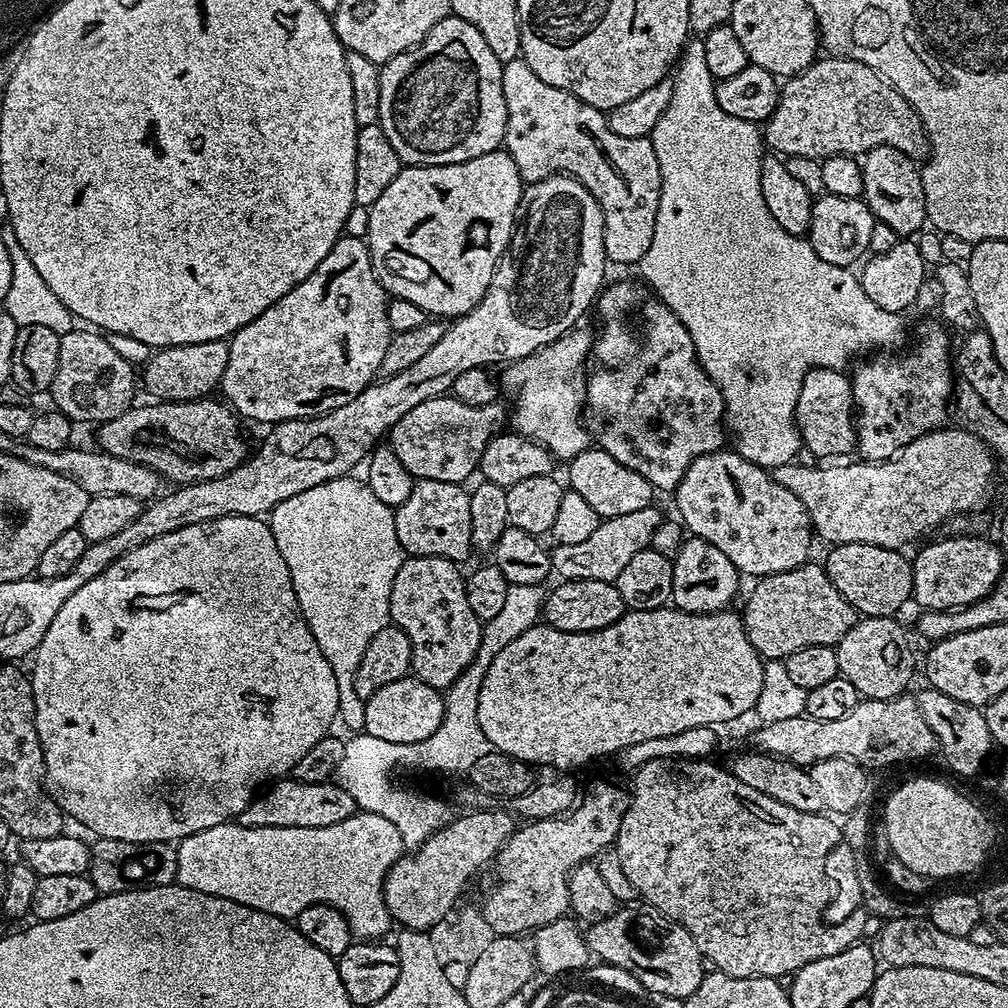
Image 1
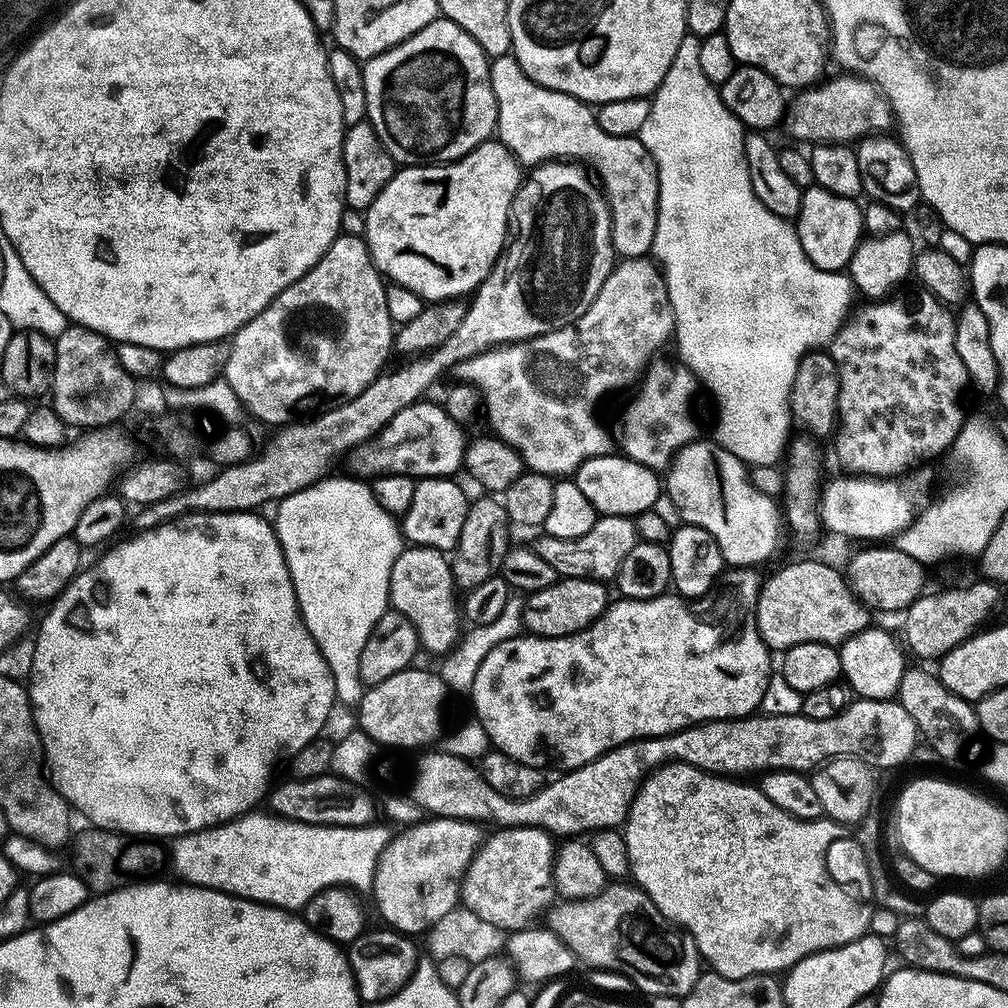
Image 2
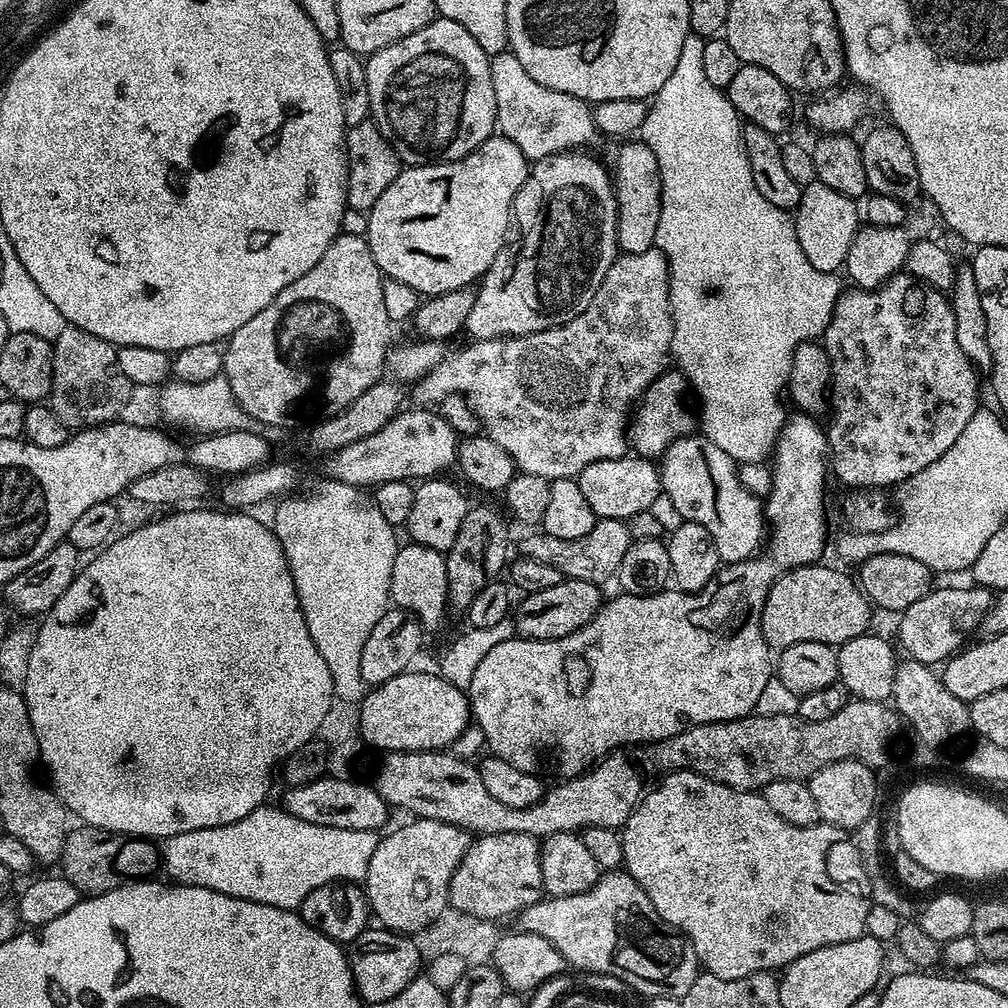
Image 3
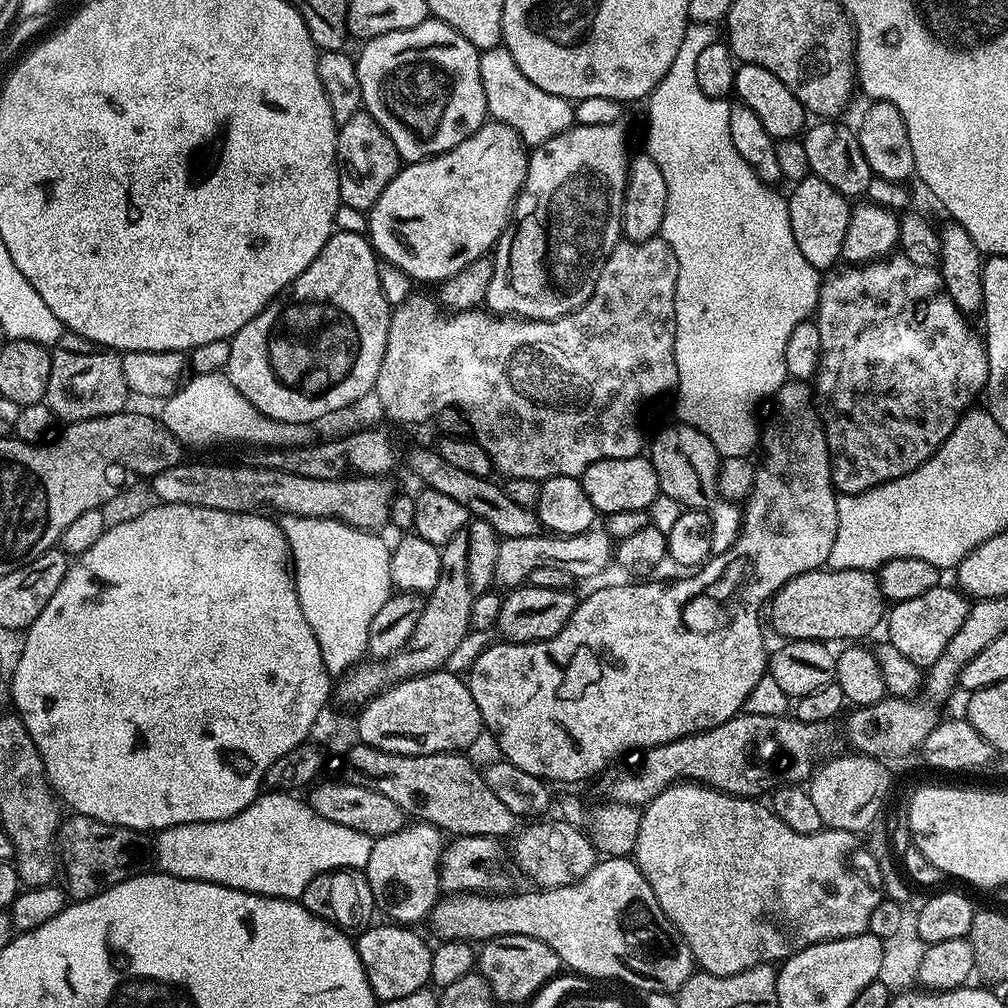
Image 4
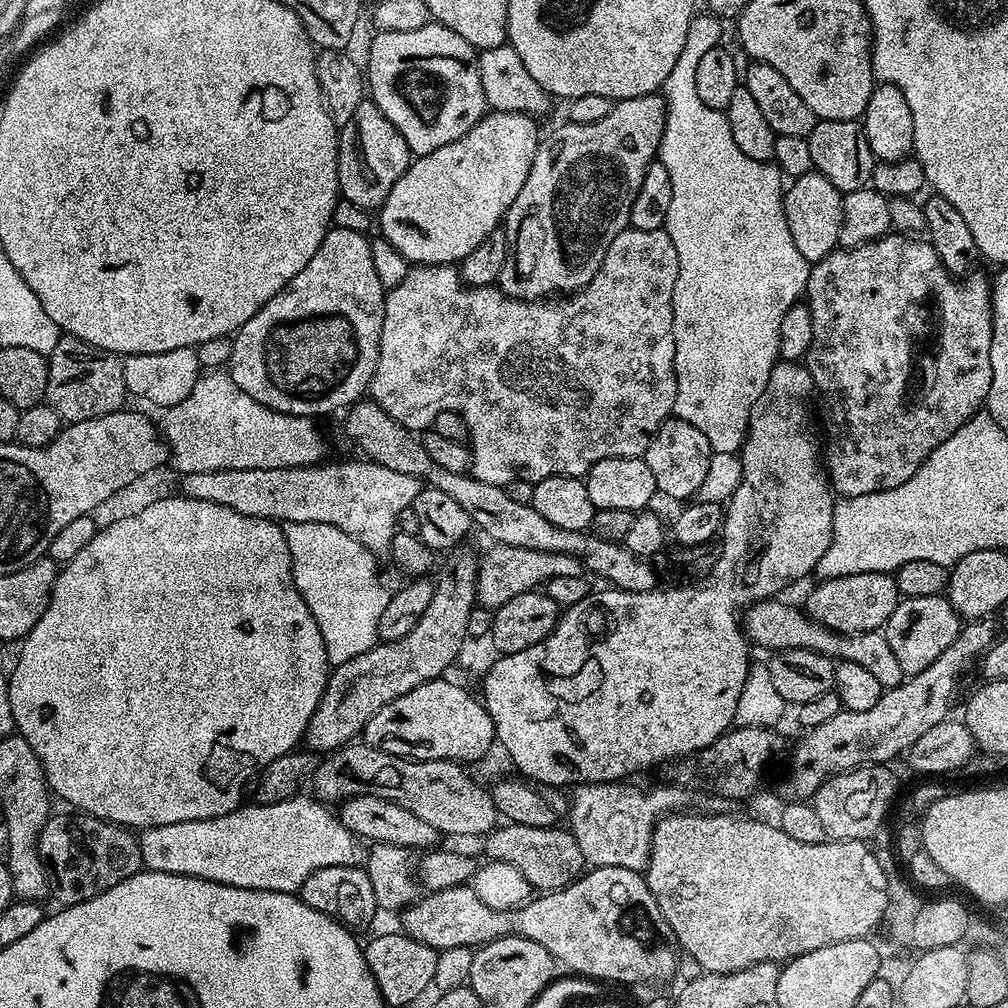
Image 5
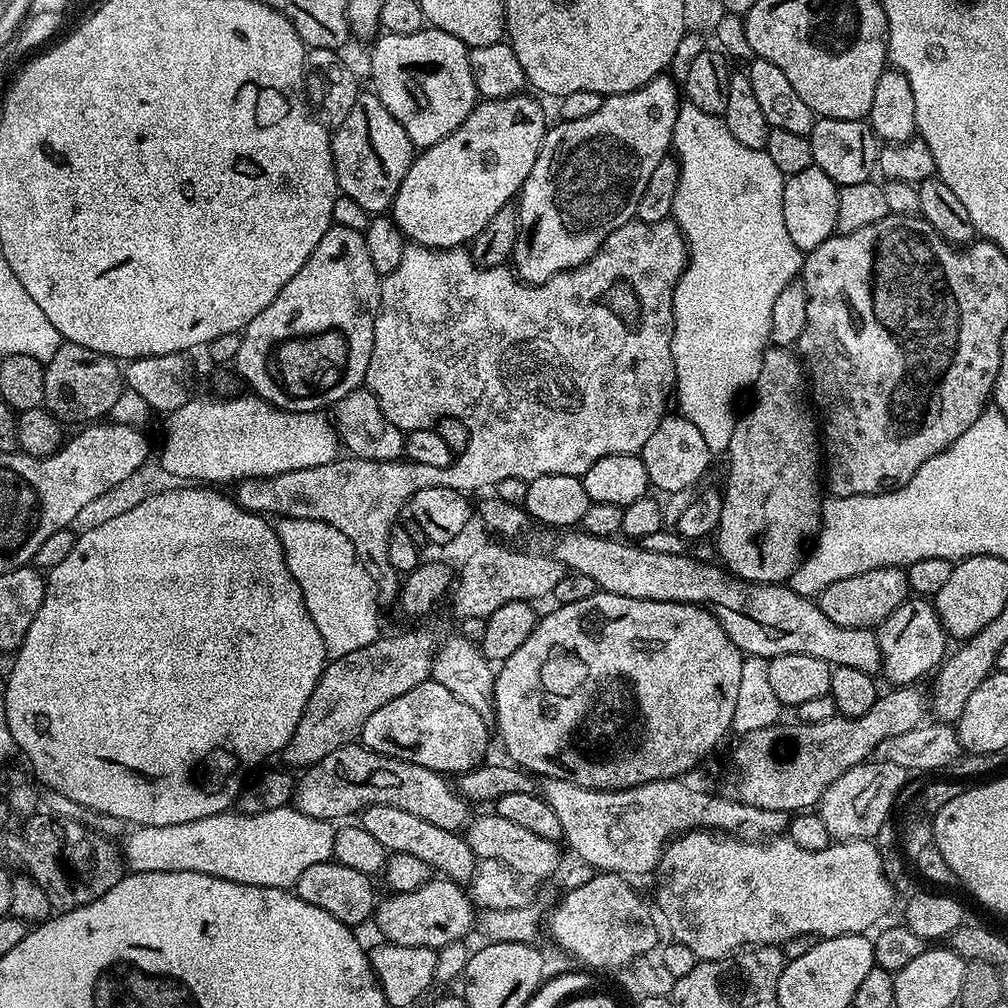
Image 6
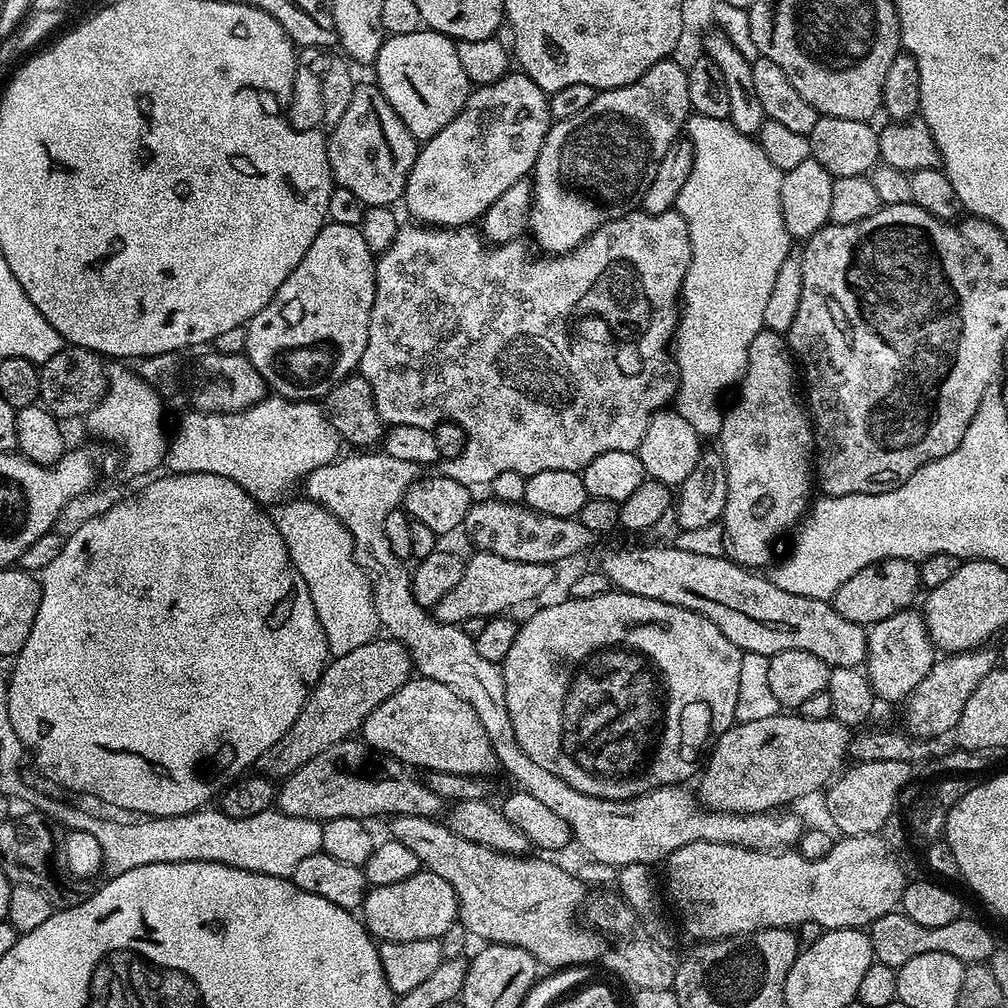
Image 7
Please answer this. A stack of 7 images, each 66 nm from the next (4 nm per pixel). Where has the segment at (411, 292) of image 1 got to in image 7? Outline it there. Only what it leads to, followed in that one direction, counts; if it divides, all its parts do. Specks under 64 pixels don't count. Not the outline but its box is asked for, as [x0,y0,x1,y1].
[402,70,550,228]

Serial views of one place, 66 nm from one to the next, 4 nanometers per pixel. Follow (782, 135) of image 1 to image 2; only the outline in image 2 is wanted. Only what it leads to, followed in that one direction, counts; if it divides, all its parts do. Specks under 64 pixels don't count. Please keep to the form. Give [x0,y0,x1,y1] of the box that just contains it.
[782,74,894,146]

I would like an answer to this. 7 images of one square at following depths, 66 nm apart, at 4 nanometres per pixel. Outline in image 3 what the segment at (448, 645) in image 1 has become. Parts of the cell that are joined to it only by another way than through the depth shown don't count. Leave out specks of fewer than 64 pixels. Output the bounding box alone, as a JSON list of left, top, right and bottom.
[390,542,450,633]

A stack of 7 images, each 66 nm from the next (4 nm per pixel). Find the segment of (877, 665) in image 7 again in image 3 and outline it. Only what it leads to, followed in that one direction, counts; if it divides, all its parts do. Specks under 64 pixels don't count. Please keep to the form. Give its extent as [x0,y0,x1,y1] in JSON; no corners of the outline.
[899,587,994,666]

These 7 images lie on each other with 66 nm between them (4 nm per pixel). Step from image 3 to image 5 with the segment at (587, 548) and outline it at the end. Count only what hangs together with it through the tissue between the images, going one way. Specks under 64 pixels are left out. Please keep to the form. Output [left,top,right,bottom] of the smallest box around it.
[476,543,582,610]

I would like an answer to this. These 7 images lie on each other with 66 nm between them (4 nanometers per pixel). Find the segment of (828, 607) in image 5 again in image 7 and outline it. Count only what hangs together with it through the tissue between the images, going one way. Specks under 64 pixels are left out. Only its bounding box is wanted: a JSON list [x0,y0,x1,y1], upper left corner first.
[831,558,921,626]

